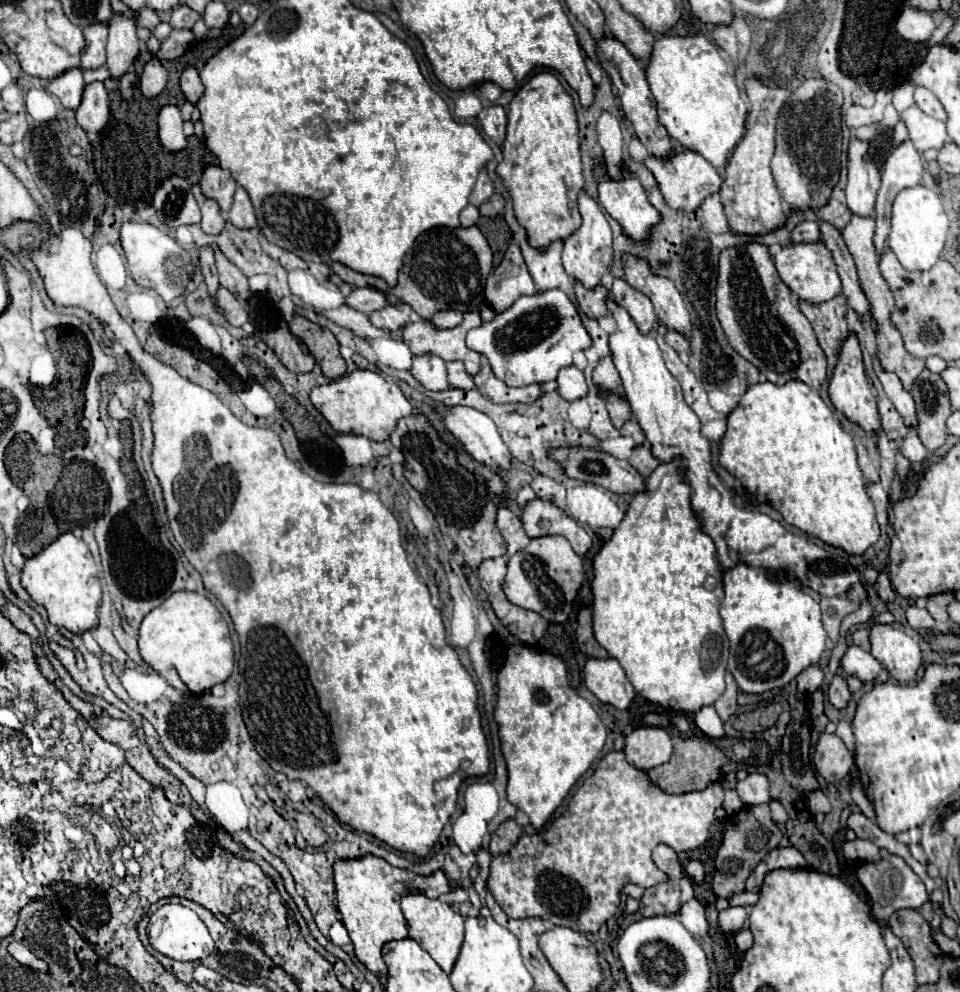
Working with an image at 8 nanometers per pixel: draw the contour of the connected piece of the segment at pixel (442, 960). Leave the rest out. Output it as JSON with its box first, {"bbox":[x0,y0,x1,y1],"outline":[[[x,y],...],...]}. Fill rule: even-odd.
{"bbox":[402,894,464,974],"outline":[[[408,894],[402,898],[402,912],[408,922],[408,934],[412,940],[416,940],[434,960],[436,964],[450,974],[456,958],[460,954],[462,942],[464,942],[464,918],[454,912],[446,902],[430,900],[424,894]]]}

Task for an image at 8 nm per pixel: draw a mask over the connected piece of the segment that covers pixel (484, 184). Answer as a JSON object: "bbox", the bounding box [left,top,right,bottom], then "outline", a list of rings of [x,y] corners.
{"bbox":[470,170,494,206],"outline":[[[482,170],[478,180],[476,180],[476,186],[474,186],[472,194],[470,194],[470,204],[472,206],[480,206],[484,200],[488,200],[492,196],[492,192],[494,192],[494,186],[492,186],[486,170]]]}

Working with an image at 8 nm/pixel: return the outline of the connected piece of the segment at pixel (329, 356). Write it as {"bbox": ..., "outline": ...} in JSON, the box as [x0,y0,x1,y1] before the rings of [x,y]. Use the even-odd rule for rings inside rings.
{"bbox":[290,314,346,380],"outline":[[[296,314],[294,320],[290,322],[290,332],[308,346],[326,378],[336,380],[346,374],[346,362],[340,356],[338,340],[330,330],[324,330],[318,324],[312,324],[304,316]]]}

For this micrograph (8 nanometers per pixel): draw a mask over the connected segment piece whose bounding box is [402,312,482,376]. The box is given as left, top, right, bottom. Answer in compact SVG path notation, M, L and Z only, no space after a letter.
M468 312L464 314L464 320L450 330L436 330L432 328L426 320L406 324L402 334L406 346L412 350L416 356L426 356L426 354L436 354L444 362L454 362L460 360L466 366L468 374L476 374L480 370L480 354L472 352L466 348L464 338L470 328L480 326L480 316L478 312Z

